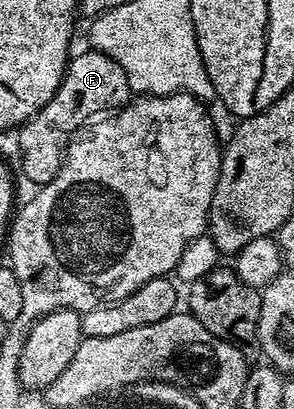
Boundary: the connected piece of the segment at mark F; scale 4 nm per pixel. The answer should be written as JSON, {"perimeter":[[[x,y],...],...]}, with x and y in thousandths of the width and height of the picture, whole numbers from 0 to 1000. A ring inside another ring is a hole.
{"perimeter":[[[255,130],[228,149],[224,183],[177,244],[163,244],[163,254],[150,254],[150,264],[136,264],[136,274],[112,279],[92,298],[78,298],[58,320],[61,367],[75,374],[75,425],[95,443],[119,445],[119,457],[156,455],[194,430],[231,350],[316,291],[306,289],[316,279],[398,271],[446,247],[449,222],[422,166],[408,166],[408,156],[395,156],[364,132],[303,130]]]}

